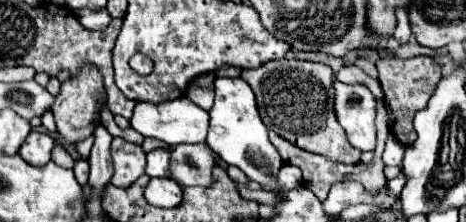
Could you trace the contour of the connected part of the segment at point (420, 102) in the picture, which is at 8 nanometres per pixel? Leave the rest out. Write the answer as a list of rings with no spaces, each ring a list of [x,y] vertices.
[[[418,56],[418,58],[380,58],[376,62],[378,66],[378,80],[382,84],[384,90],[384,100],[388,106],[388,114],[390,114],[390,130],[396,136],[396,140],[404,146],[410,146],[416,140],[416,130],[412,128],[412,118],[418,110],[422,110],[426,106],[426,102],[430,100],[436,84],[440,82],[442,74],[440,74],[440,66],[434,58],[428,56]]]

